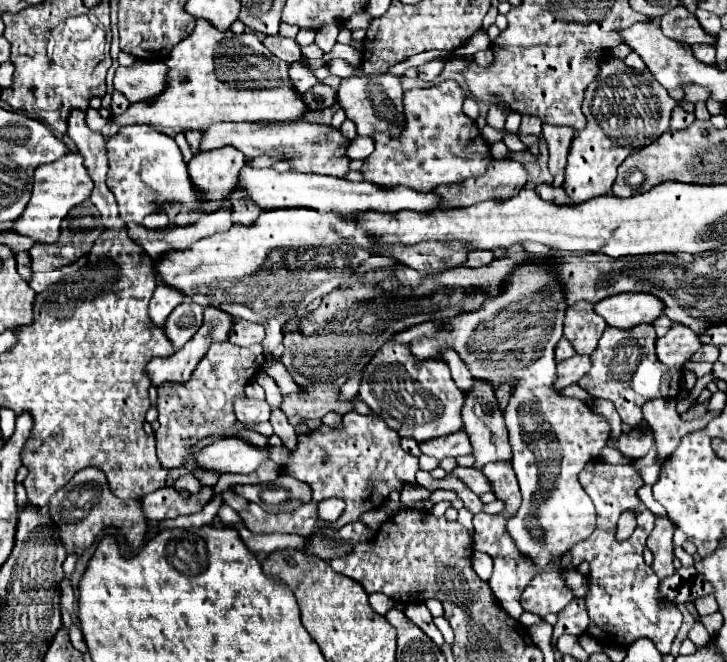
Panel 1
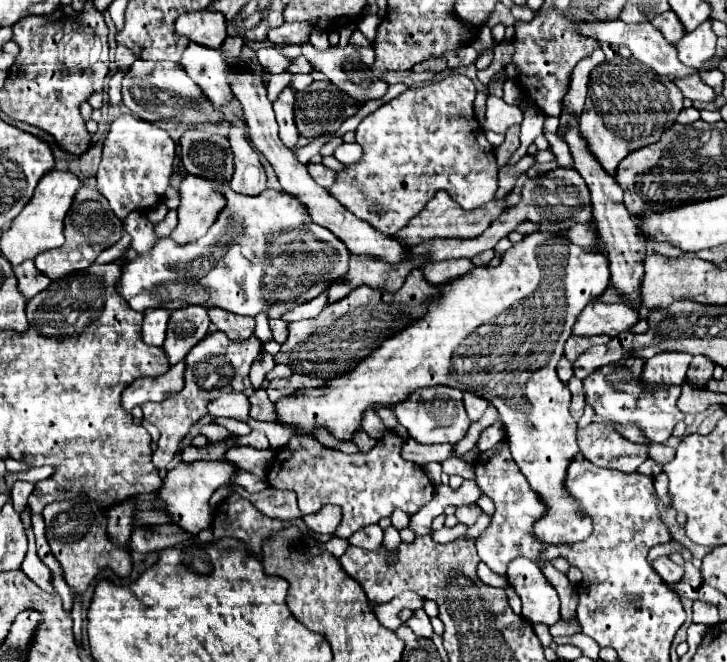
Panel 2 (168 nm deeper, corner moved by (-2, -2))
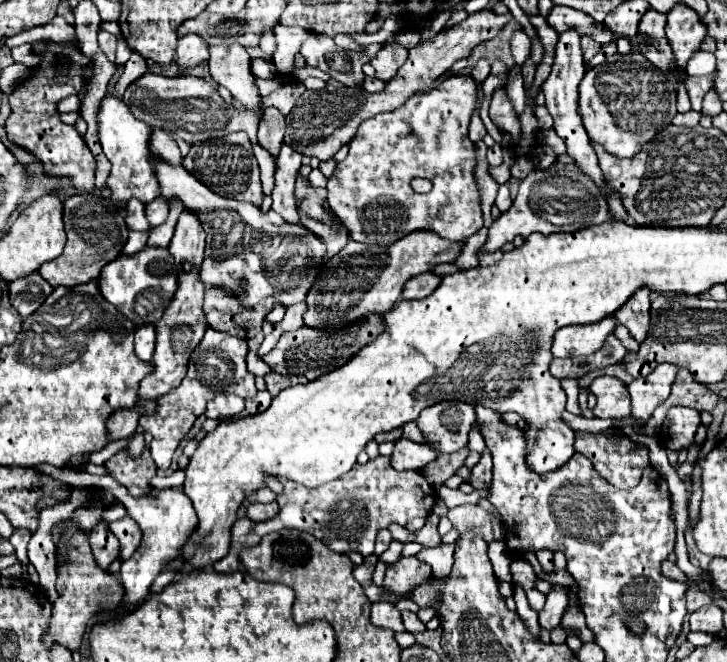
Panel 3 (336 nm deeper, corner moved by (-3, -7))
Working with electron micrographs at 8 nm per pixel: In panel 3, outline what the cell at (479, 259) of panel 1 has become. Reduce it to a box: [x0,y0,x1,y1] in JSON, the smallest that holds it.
[402,272,442,300]

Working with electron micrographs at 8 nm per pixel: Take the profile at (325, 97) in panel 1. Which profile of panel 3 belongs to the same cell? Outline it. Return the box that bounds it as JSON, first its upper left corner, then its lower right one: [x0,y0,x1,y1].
[284,8,512,160]

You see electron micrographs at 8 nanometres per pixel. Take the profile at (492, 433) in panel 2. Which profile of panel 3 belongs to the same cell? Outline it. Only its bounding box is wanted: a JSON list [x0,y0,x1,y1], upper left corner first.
[470,450,492,490]

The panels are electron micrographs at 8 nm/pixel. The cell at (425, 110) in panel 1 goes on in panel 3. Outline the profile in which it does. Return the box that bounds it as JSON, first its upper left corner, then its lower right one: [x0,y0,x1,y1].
[328,74,482,246]

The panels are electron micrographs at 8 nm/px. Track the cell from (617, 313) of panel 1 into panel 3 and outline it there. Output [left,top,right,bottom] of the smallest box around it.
[552,318,616,358]

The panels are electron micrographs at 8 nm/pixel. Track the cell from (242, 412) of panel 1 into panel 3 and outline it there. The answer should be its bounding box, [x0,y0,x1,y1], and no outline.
[206,394,244,418]

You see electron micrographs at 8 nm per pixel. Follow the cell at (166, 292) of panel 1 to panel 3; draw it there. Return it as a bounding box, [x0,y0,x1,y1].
[136,324,156,362]

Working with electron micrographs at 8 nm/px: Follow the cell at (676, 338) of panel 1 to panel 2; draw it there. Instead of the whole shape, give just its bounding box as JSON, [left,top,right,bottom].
[641,353,693,389]

